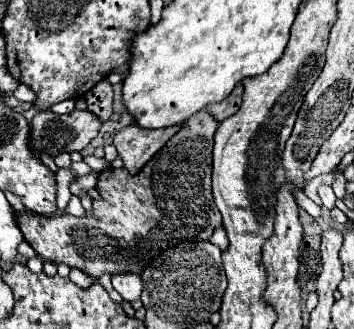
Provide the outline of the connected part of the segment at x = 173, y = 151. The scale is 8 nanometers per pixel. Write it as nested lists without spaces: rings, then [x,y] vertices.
[[[203,109],[195,113],[183,127],[165,143],[165,147],[137,173],[131,175],[125,167],[121,169],[105,169],[99,173],[97,189],[103,195],[93,201],[93,211],[85,213],[85,217],[71,215],[19,215],[19,227],[23,227],[25,241],[37,251],[39,257],[51,263],[65,263],[73,269],[87,273],[93,279],[99,279],[103,273],[135,273],[141,275],[145,267],[161,255],[165,249],[175,247],[179,243],[195,243],[209,241],[213,231],[223,225],[221,213],[215,205],[211,191],[211,151],[213,151],[213,135],[217,129],[217,121]]]

